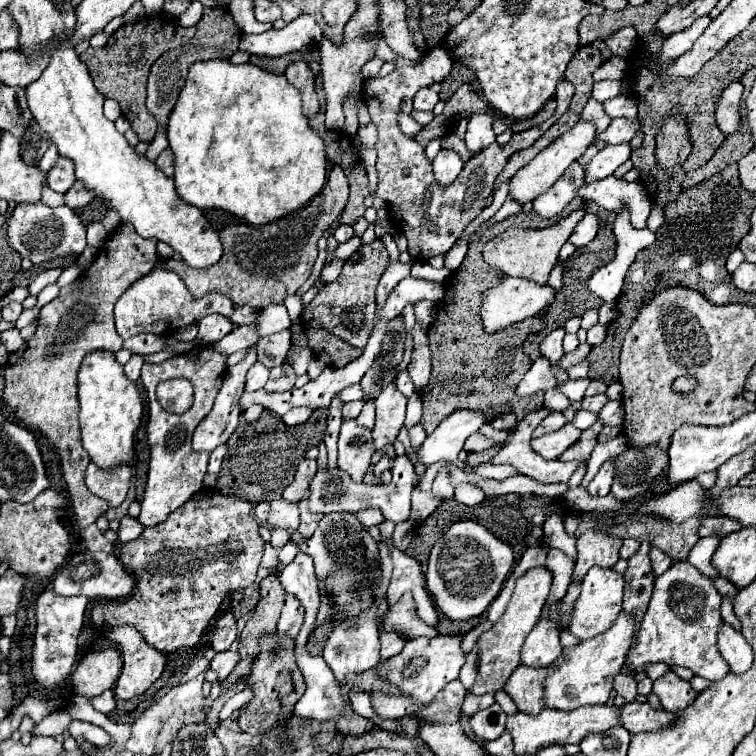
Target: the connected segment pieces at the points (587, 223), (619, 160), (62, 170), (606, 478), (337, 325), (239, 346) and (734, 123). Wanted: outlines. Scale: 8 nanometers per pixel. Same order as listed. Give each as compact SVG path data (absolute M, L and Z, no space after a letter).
M587 212L585 218L575 226L575 230L573 230L569 242L573 242L575 246L585 246L585 244L589 244L589 242L595 238L597 230L599 230L597 216L591 214L591 212Z
M617 144L617 146L605 146L601 152L597 152L591 162L585 166L585 182L597 182L607 176L611 176L623 162L627 162L631 156L629 144Z
M59 156L59 160L55 160L53 168L47 174L47 182L49 182L51 190L55 190L55 192L67 192L73 186L73 182L75 182L73 160Z
M615 456L605 460L603 466L599 468L597 476L591 480L591 484L587 486L587 492L591 496L607 496L609 490L611 490L611 484L613 484L613 478L615 478Z
M375 240L373 244L361 244L361 248L345 262L339 278L331 284L327 284L313 302L303 310L301 322L305 328L325 328L327 332L339 336L347 344L355 348L365 348L367 338L373 330L373 318L375 318L375 290L379 284L379 278L383 276L385 268L389 264L389 254L381 240Z
M253 324L251 326L237 326L231 334L227 334L223 340L217 342L217 348L225 354L233 354L233 352L255 346L257 340L259 340L259 336L257 336L257 328Z
M735 82L723 92L723 96L717 104L717 124L719 124L721 132L727 136L737 132L741 126L741 114L739 114L741 94L743 94L743 84Z

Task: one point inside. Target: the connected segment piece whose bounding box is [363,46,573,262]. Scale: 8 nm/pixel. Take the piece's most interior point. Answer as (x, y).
(432, 216)

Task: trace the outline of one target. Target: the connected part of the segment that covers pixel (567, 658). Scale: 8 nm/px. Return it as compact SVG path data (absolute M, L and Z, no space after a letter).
M621 612L617 624L613 624L609 632L593 640L585 640L577 646L565 648L563 654L549 666L547 680L545 680L545 696L543 696L545 708L571 712L585 704L607 702L613 688L613 676L615 672L619 672L619 668L625 662L631 634L633 634L633 616L625 616Z

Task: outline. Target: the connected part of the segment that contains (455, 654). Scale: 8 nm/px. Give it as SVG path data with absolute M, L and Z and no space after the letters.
M441 634L435 638L415 638L415 640L407 640L405 648L401 654L381 662L381 676L387 680L393 680L393 684L397 684L401 688L401 696L389 698L389 696L381 696L381 692L371 694L373 706L377 710L379 716L383 718L403 718L413 714L417 708L429 704L429 700L435 698L435 694L439 690L443 690L443 686L447 686L451 680L455 680L459 676L461 666L465 664L465 652L461 648L461 636L449 636L449 634Z

